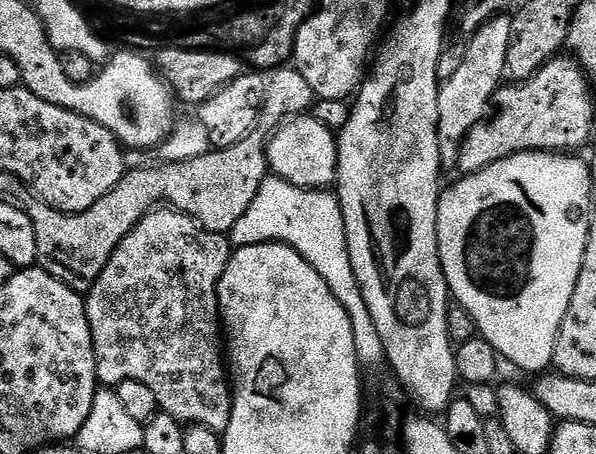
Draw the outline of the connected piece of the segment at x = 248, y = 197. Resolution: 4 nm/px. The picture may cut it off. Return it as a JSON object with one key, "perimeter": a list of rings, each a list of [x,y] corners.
{"perimeter":[[[282,66],[272,69],[265,85],[265,101],[257,124],[235,146],[202,151],[193,160],[184,160],[178,164],[158,163],[158,168],[137,168],[126,171],[125,177],[91,210],[63,213],[40,198],[24,201],[25,213],[35,226],[39,242],[37,259],[40,267],[50,272],[59,282],[68,288],[88,290],[103,274],[111,254],[133,232],[133,227],[162,202],[172,206],[178,212],[194,216],[201,225],[212,232],[229,233],[247,214],[247,206],[255,202],[259,186],[270,175],[269,159],[265,145],[270,136],[287,120],[294,116],[306,115],[312,109],[315,97],[307,78],[299,74],[295,66]]]}

